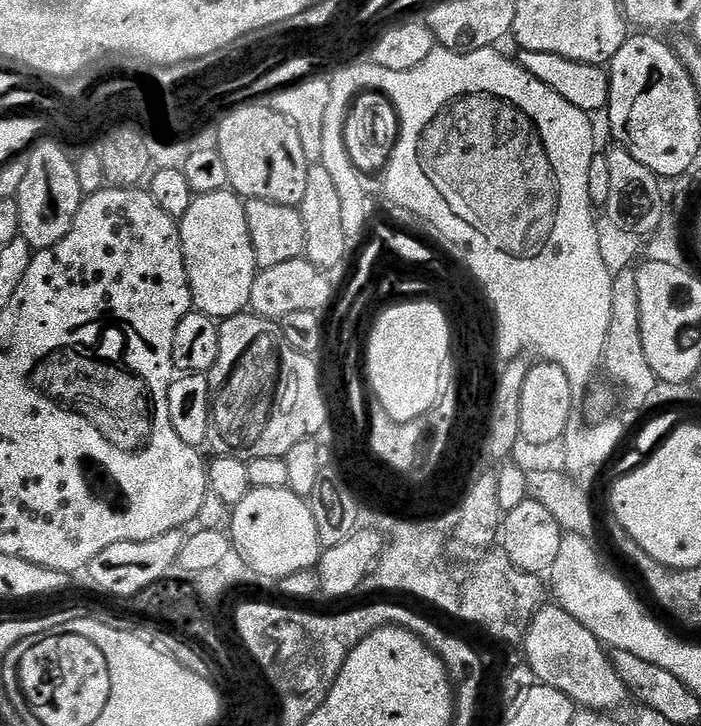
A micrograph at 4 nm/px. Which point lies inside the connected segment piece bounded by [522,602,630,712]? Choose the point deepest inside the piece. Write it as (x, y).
(563, 654)

